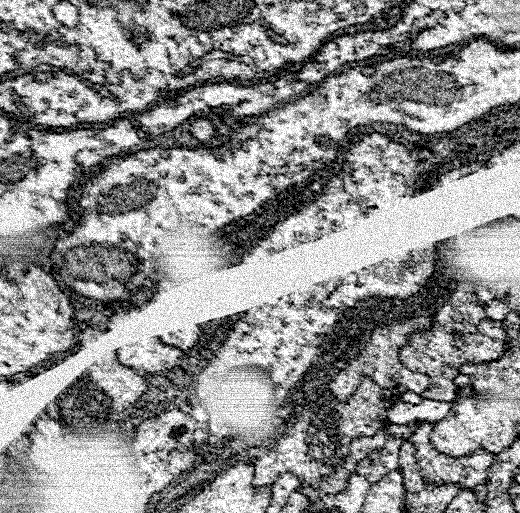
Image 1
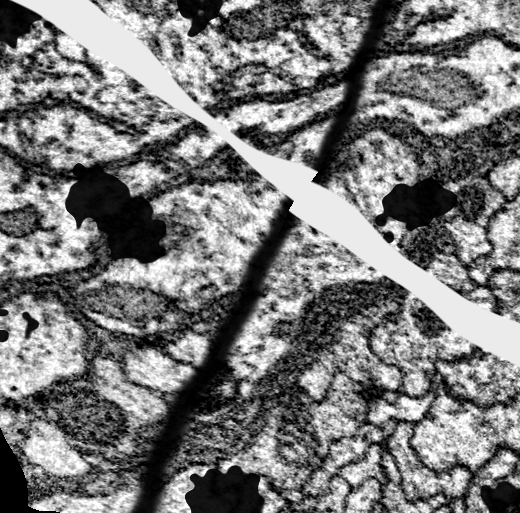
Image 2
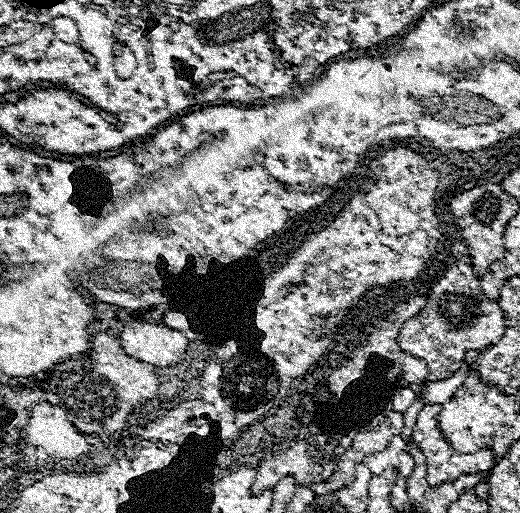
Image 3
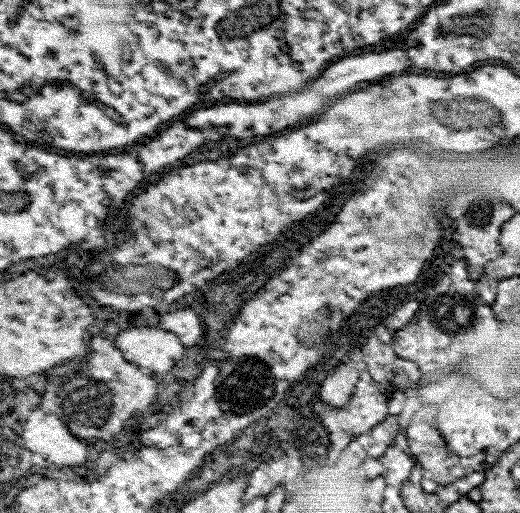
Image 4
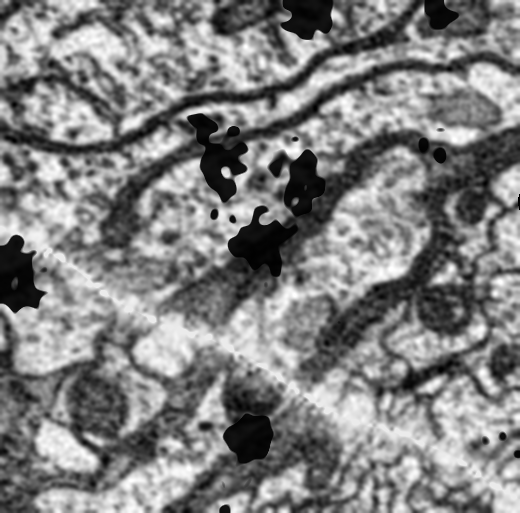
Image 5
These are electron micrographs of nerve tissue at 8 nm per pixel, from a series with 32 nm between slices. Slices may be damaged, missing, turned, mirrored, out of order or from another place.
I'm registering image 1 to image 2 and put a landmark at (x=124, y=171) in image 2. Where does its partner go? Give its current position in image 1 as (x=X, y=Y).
(x=102, y=134)

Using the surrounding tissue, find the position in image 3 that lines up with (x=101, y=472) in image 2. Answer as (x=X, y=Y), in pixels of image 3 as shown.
(x=94, y=449)

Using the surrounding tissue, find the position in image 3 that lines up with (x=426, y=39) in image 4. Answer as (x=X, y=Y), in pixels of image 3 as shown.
(x=422, y=45)

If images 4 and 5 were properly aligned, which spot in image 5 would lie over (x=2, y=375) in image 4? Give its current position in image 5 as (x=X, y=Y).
(x=11, y=380)

